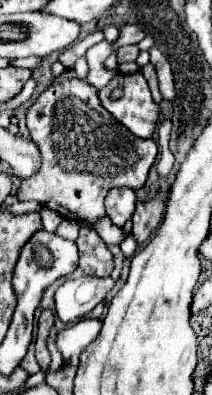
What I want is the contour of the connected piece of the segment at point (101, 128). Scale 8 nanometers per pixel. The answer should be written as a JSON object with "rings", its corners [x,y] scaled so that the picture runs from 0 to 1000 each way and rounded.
{"rings":[[[316,203],[297,213],[241,213],[175,258],[127,278],[127,324],[146,339],[146,354],[175,365],[193,385],[193,425],[165,435],[165,446],[137,446],[99,456],[99,471],[80,481],[90,506],[165,506],[203,516],[212,527],[241,527],[307,547],[316,557],[420,557],[448,562],[476,547],[495,547],[486,506],[505,486],[542,471],[599,471],[599,476],[665,476],[693,456],[703,425],[722,420],[750,370],[722,349],[675,354],[627,344],[580,314],[561,314],[467,258],[458,228],[410,213],[401,203]]]}

